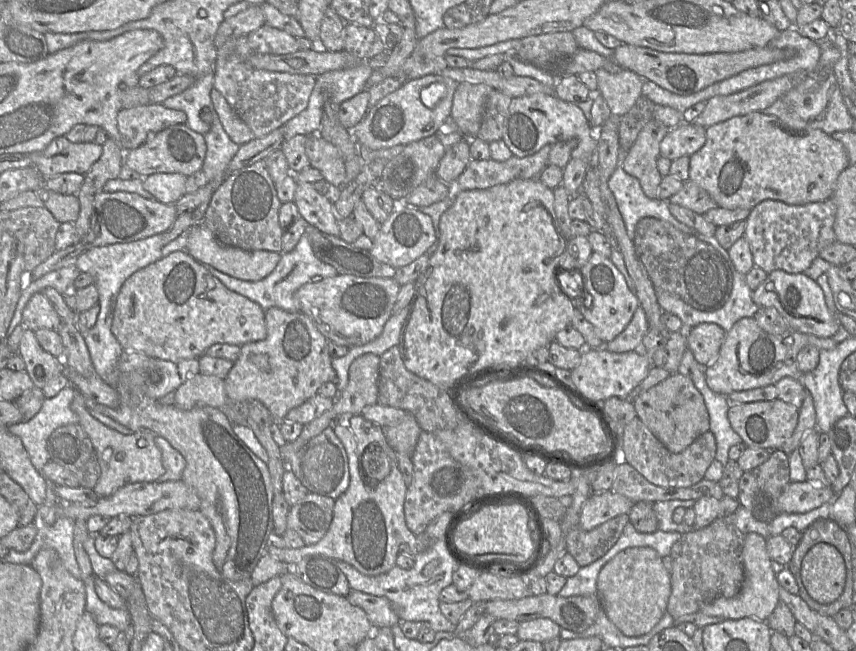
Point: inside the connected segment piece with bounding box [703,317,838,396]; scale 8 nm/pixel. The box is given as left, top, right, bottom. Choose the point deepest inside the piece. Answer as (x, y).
(749, 358)

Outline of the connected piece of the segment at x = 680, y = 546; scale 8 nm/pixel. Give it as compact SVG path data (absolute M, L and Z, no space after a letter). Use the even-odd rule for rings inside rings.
M718 517L710 525L683 534L671 549L671 594L667 612L674 618L696 613L717 597L735 597L743 584L744 567L742 551L745 541L735 525Z

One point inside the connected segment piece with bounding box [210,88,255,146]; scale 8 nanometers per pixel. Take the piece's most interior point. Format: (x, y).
(238, 131)

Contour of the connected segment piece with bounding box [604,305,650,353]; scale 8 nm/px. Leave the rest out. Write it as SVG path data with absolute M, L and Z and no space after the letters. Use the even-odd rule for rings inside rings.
M638 306L631 322L614 340L605 343L605 349L614 353L634 351L640 348L650 326L642 306Z

